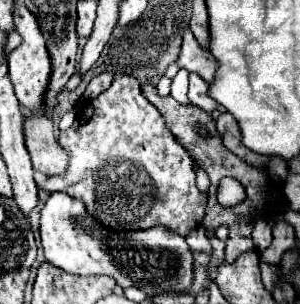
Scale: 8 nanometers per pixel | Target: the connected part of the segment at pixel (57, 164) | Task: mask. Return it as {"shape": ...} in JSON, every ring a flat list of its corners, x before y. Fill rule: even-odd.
{"shape":[[39,114,25,116,23,134,25,134,27,152,33,162,33,170,47,176,63,174,67,166,67,154,61,150,59,142,55,140,51,118]]}

